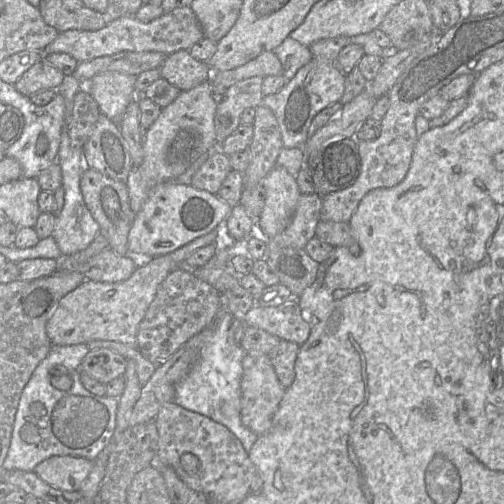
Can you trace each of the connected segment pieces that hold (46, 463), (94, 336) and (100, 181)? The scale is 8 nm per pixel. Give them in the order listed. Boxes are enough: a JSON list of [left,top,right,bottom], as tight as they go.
[[34,456,93,491],[46,228,224,347],[80,169,136,256]]

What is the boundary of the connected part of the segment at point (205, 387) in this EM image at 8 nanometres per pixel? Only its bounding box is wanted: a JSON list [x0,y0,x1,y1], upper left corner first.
[173,309,258,452]

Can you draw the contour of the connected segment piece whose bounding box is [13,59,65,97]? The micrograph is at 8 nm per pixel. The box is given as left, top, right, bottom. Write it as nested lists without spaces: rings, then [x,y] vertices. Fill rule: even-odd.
[[[42,59],[26,70],[13,85],[21,94],[29,97],[42,90],[58,90],[64,78],[58,68]]]

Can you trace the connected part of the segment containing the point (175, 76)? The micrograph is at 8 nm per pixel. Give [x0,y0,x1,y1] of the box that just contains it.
[158,49,212,91]

